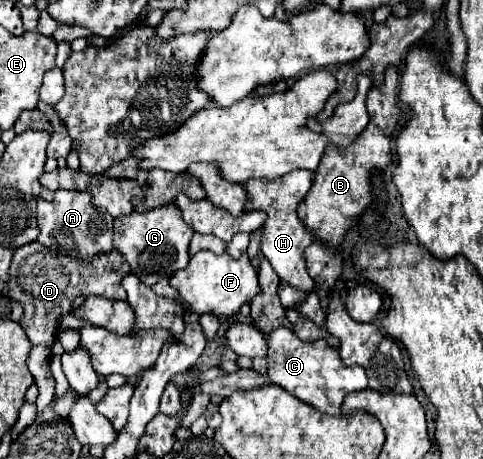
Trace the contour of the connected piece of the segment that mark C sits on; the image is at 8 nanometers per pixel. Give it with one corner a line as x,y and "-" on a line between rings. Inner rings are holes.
278,327
270,331
268,339
268,373
272,383
284,387
288,393
298,397
304,403
314,405
318,411
328,415
338,415
346,393
366,389
366,373
364,367
352,365
346,367
340,361
340,353
336,347
328,347
326,339
318,341
302,341
296,339
296,333
286,327

